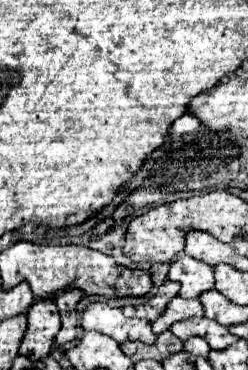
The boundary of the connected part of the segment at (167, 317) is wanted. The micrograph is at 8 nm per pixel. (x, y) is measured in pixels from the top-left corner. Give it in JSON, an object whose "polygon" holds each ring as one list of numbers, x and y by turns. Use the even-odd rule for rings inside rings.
{"polygon":[[174,297,166,305,164,313,156,321,152,321,152,331,158,335,158,333,166,331,172,325,172,321,182,321,182,319,188,319,188,317,202,317,202,315,204,315,204,309,202,309,200,299]]}

